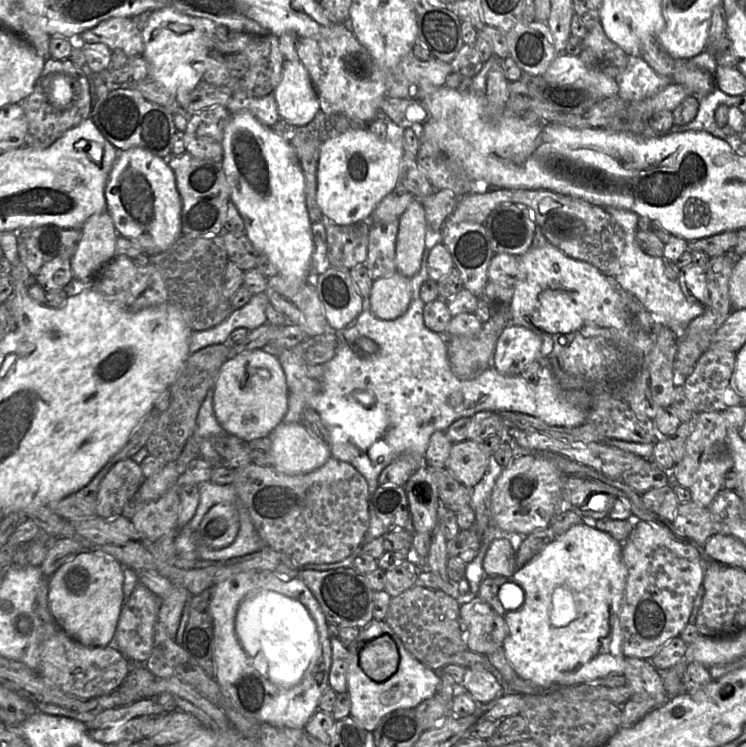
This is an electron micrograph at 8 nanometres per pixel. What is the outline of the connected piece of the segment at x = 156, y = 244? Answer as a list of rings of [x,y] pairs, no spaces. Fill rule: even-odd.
[[[146,149],[119,150],[105,186],[105,199],[117,233],[141,244],[149,257],[168,250],[182,236],[182,203],[175,173],[164,158]]]

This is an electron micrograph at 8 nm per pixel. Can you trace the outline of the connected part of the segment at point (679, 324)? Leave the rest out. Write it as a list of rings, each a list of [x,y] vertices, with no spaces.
[[[605,208],[623,230],[625,246],[620,260],[620,271],[611,279],[616,286],[637,298],[654,316],[657,326],[668,326],[679,335],[684,333],[687,325],[704,313],[699,303],[690,302],[684,295],[678,281],[670,280],[665,274],[662,257],[649,256],[638,246],[636,232],[639,216],[632,211],[616,208]]]

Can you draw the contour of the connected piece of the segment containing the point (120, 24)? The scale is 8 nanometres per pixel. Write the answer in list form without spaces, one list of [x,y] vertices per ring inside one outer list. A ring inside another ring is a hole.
[[[113,17],[81,33],[85,42],[106,44],[112,52],[121,49],[128,57],[143,55],[141,30],[131,17]]]

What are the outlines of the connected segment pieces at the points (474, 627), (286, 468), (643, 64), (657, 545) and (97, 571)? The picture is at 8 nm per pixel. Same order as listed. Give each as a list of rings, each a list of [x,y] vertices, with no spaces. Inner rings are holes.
[[[475,597],[461,604],[460,620],[463,638],[471,650],[488,655],[502,648],[508,632],[505,618],[485,600]]]
[[[281,422],[269,435],[272,466],[288,475],[313,472],[331,457],[327,443],[314,436],[302,423]]]
[[[640,55],[629,56],[624,70],[616,80],[618,96],[627,102],[649,98],[673,82],[658,74]]]
[[[636,521],[622,555],[627,567],[625,594],[619,611],[625,657],[651,659],[670,639],[680,635],[689,623],[693,603],[704,579],[704,560],[693,543],[675,538],[665,522]]]
[[[85,550],[62,564],[47,579],[48,603],[58,626],[89,647],[109,645],[115,636],[123,603],[124,567],[111,555]]]

